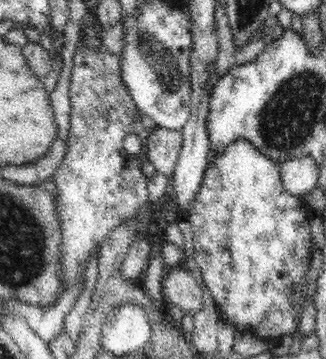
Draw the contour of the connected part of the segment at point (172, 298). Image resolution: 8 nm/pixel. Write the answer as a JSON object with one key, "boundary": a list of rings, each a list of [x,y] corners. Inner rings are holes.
{"boundary":[[[184,268],[169,269],[162,282],[165,304],[177,305],[185,313],[196,313],[202,307],[202,286]]]}

